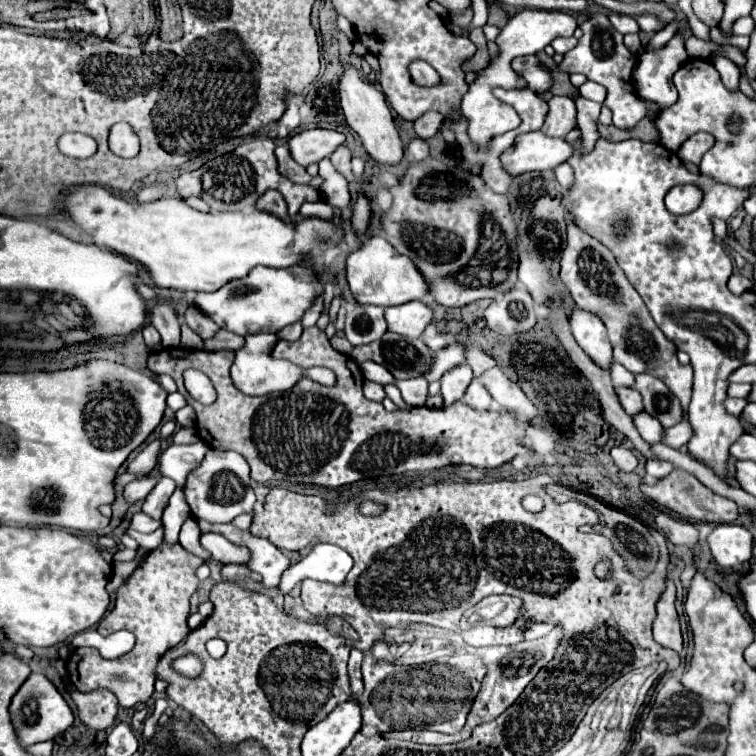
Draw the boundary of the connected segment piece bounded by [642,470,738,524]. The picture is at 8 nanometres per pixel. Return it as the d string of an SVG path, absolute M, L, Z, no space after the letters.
M674 470L670 476L662 478L656 486L642 486L642 492L662 504L668 510L674 510L682 518L692 518L692 520L704 520L704 522L714 522L714 524L724 524L724 522L734 522L738 518L738 506L736 502L714 494L708 490L694 474L686 470Z

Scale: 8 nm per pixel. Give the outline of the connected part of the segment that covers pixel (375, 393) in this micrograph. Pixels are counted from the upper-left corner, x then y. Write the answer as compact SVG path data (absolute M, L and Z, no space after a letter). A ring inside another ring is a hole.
M364 382L364 396L368 398L368 400L374 400L374 402L382 402L384 398L386 398L386 394L384 394L384 388L380 386L380 384L376 384L376 382Z

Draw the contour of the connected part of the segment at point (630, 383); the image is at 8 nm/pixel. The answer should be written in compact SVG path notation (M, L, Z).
M618 362L612 364L610 376L612 376L612 382L614 382L616 388L636 388L634 376L632 376L628 370L624 370L624 366L618 364Z

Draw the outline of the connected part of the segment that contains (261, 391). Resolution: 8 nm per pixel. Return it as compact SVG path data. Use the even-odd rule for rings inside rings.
M254 334L246 338L244 348L236 350L236 358L234 358L234 366L232 366L232 380L234 386L248 396L263 396L273 392L287 392L292 388L292 384L296 384L300 380L302 374L310 376L312 380L332 386L334 382L334 372L326 370L326 368L310 368L310 370L302 370L298 366L294 366L288 360L276 360L270 356L274 344L278 342L276 334Z

